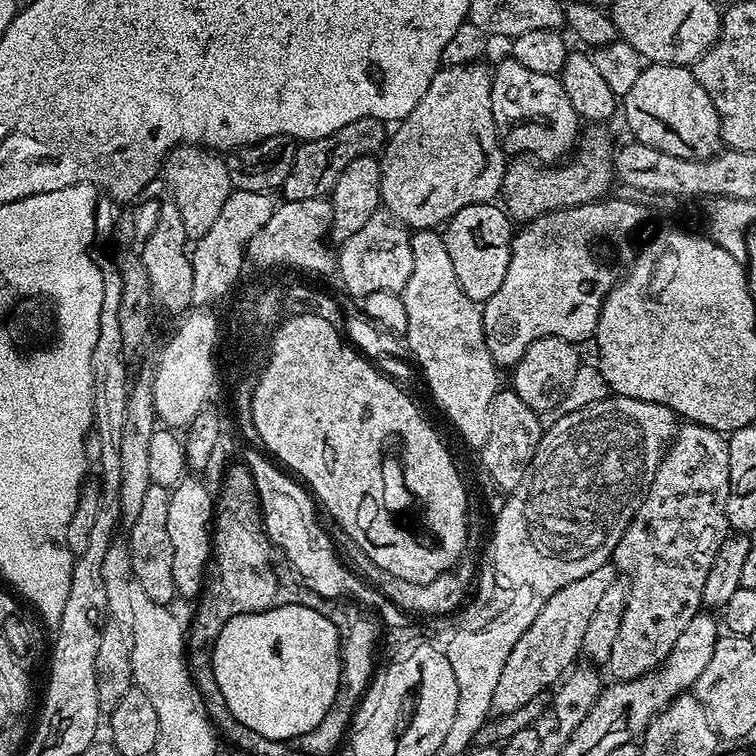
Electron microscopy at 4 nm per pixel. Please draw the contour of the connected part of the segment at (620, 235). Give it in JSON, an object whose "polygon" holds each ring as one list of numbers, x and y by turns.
{"polygon":[[605,198,595,204,579,204,557,212,546,212,536,220,527,221,524,228,512,237,510,266,506,266,506,278,491,298,484,301,482,326,486,334,486,350,501,369,508,370,519,362,522,354,538,338,562,338,577,346,583,340,591,341,596,334,598,318,604,300,618,282,616,267,628,252,628,239,644,220,643,204,626,202,619,198]]}

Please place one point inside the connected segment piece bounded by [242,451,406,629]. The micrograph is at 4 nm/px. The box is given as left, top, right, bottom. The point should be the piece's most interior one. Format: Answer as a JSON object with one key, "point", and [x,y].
{"point":[289,518]}

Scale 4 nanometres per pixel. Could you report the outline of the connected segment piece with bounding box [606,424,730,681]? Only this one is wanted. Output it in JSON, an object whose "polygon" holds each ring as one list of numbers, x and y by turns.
{"polygon":[[696,424,696,430,677,427,676,437,668,445,652,479,652,485,648,487,648,495,634,514,626,534,622,534,612,555,611,563,617,573,626,577,628,586,622,627,618,629,618,639,606,662,606,668,612,671,613,681,633,680,646,675,653,668,659,668,670,650,674,650,674,644,681,637,682,630,690,626,693,618,701,615,706,576,710,574,710,566,714,566,714,558,722,542,730,535,728,519,724,516,729,494,730,454,725,433,709,428,702,432,701,424]]}

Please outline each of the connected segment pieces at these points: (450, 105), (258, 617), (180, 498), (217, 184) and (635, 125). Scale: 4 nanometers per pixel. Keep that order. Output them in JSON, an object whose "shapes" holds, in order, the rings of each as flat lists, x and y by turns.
{"shapes":[[[484,62,441,66,430,78,430,87,422,94,418,106,393,127,393,132,391,129,378,159,382,174,380,203,393,221,409,230,436,230,447,225,458,210,471,204,493,203,501,195,506,153,490,110,491,89,492,68]],[[280,602,265,612,230,618,230,622,222,626,220,648,216,648,212,659,216,676,220,676,218,690,222,690,230,714,234,714,242,726,262,734,262,738,295,741,322,722,338,694,340,647,340,634,334,622,297,602]],[[188,474,171,489,170,510,168,512,168,532,170,543,174,546,174,586,177,597,185,596,189,602,199,597,204,587,205,569,212,555,212,518,214,515,214,496,199,480,199,475]],[[179,144,173,148,164,158,162,179,178,206,178,214,182,214,182,226,186,226,186,234,190,238,204,236,206,230,214,226,222,205,234,190,227,159,221,153,202,148,199,144]],[[649,63,638,74,630,94,622,97,622,116,623,112,635,143,695,160,709,160,722,150,720,115,714,110,714,102,710,102,710,94,694,78,691,67]]]}

